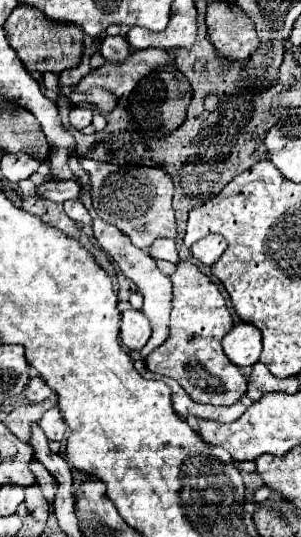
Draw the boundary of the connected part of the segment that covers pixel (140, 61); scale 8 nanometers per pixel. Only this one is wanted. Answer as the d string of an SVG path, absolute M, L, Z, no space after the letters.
M162 49L132 51L130 59L126 61L118 61L118 63L106 61L102 67L92 69L86 77L80 79L78 85L72 87L72 91L88 93L90 89L98 87L98 89L106 89L116 99L122 99L130 95L130 91L144 75L168 63L172 63L172 55L168 55Z

